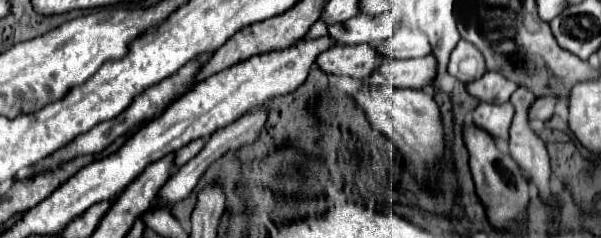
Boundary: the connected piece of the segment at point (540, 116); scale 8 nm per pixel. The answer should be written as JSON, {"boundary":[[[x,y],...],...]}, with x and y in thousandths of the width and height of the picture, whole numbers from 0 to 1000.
{"boundary":[[[907,403],[907,412],[894,412],[884,445],[880,445],[880,504],[913,504],[920,487],[920,454],[927,437],[923,403]]]}

